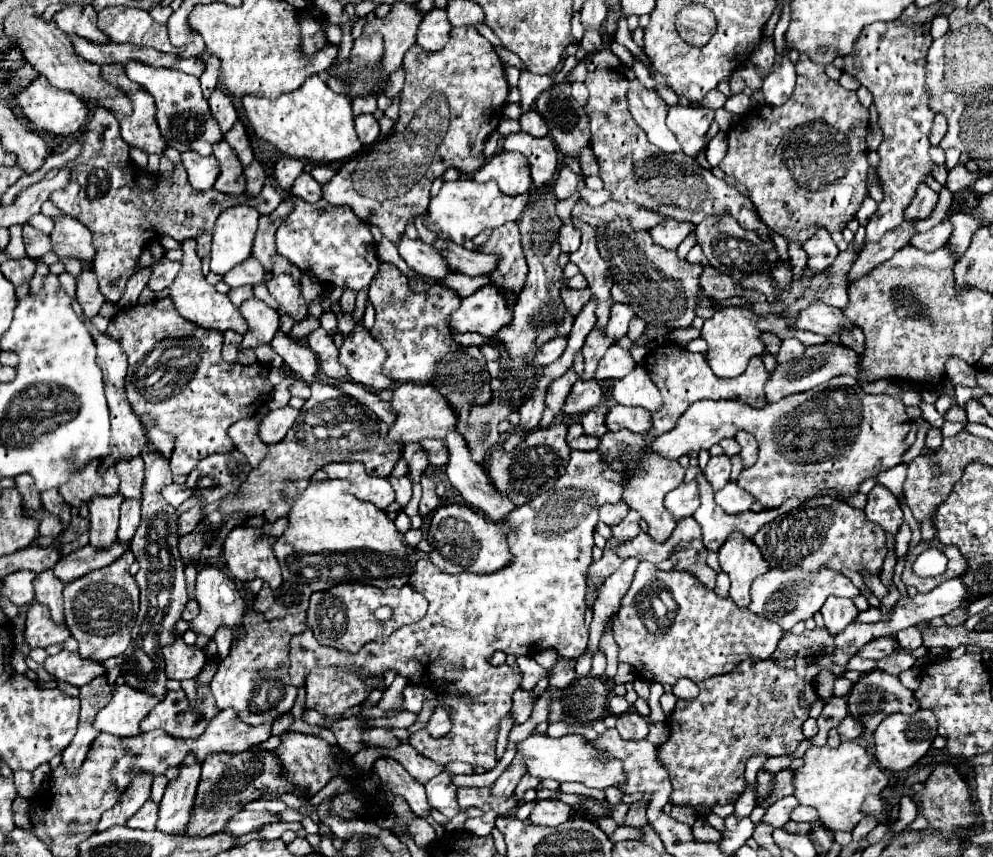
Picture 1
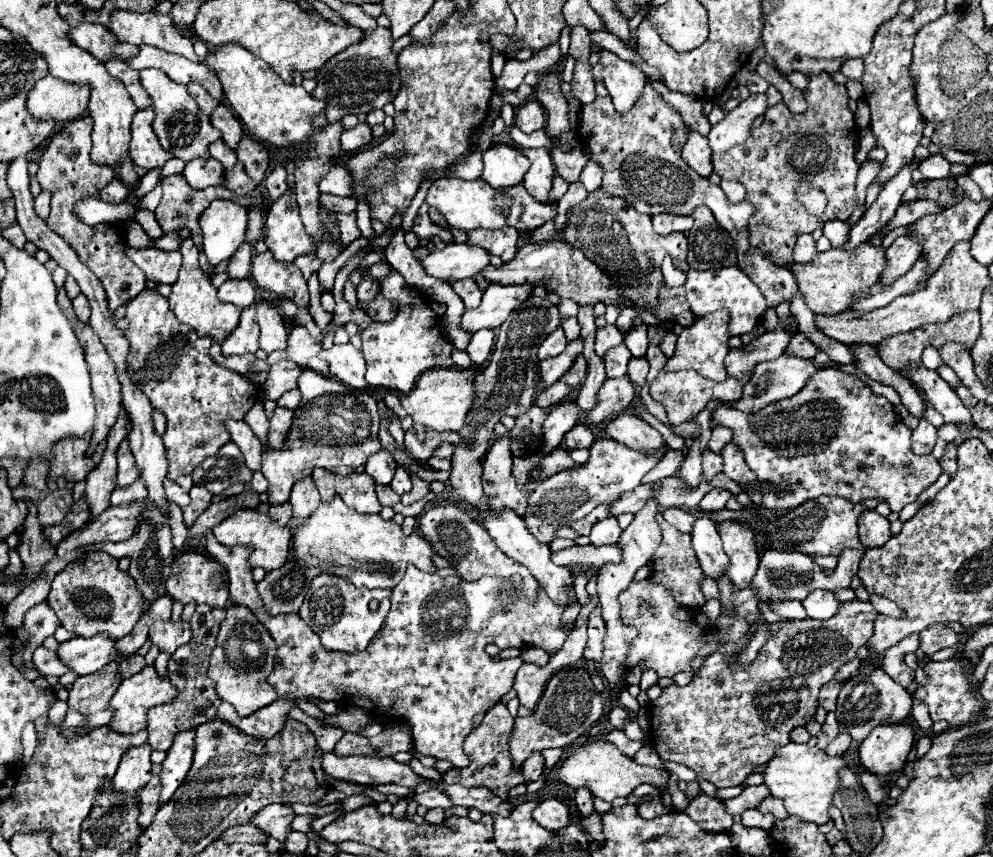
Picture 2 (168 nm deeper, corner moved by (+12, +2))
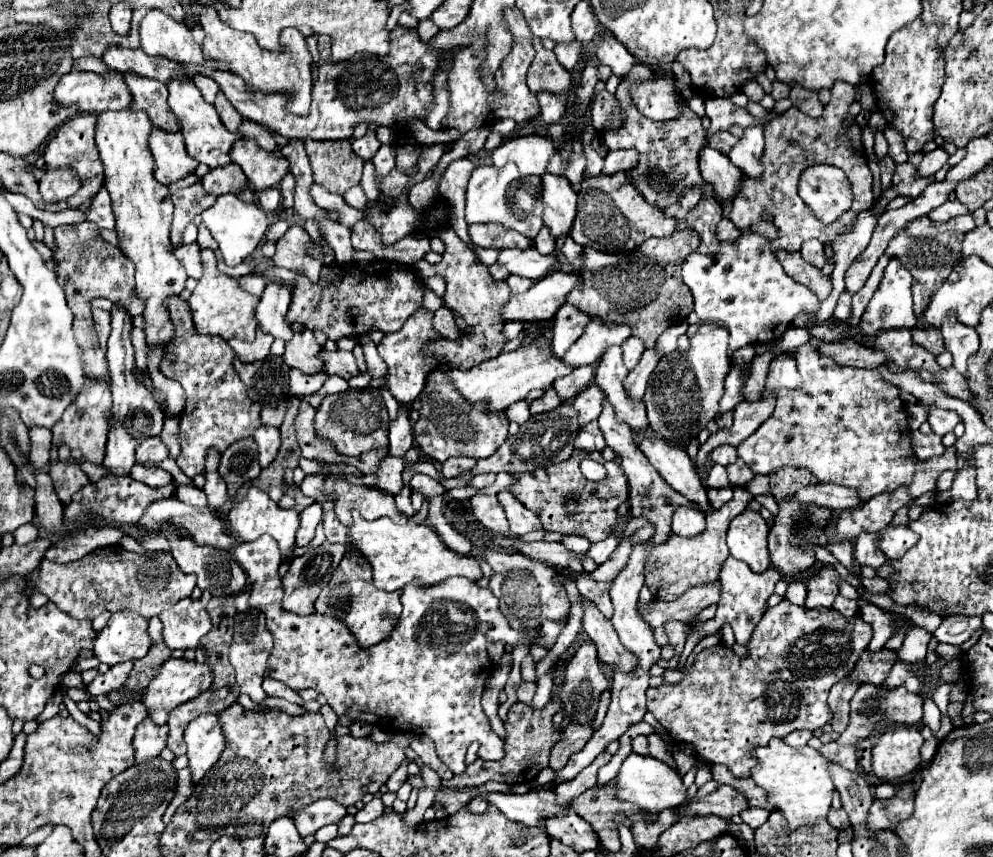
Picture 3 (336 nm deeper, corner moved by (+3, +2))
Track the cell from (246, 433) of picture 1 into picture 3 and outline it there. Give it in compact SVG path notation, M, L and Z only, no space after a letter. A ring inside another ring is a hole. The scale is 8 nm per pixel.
M261 425L261 427L253 433L253 439L255 439L257 451L259 451L259 465L265 469L265 467L269 467L269 463L277 457L277 451L279 451L279 445L281 445L279 429Z

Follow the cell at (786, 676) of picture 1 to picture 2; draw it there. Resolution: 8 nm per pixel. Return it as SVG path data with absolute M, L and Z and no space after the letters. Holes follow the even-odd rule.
M858 599L842 603L838 615L826 621L816 619L786 619L770 625L772 635L758 651L756 659L746 667L730 667L730 655L740 651L738 643L726 643L716 653L708 655L686 687L666 687L662 695L650 703L650 735L654 739L654 749L660 759L684 763L700 779L714 783L716 787L736 787L740 785L758 765L772 759L772 749L780 743L788 743L788 733L796 727L804 727L814 719L818 709L818 691L824 683L832 681L838 669L848 663L858 647L862 647L874 631L874 619L878 613L872 603L862 603Z

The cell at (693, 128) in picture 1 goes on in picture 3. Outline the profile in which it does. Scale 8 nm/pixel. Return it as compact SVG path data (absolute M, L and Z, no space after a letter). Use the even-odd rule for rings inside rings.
M703 147L699 155L699 169L701 177L717 191L717 201L733 199L737 195L741 183L741 169L733 167L727 155L711 147Z

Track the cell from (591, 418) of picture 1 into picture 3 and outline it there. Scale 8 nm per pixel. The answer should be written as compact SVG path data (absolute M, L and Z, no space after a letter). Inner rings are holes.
M647 349L641 355L641 361L637 363L637 367L623 381L623 387L625 387L625 393L629 395L629 399L643 401L647 381L649 381L649 377L651 377L657 363L659 363L659 355L655 353L655 349Z

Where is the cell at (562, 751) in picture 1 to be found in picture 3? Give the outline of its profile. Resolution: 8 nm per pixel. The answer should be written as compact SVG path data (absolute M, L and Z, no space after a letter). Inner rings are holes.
M631 753L623 759L621 769L615 777L615 795L621 801L629 801L639 805L643 811L649 813L661 813L665 807L677 807L681 805L687 797L685 797L685 785L681 783L681 777L675 769L667 767L665 763L661 763L659 759L653 757L641 757L637 753Z

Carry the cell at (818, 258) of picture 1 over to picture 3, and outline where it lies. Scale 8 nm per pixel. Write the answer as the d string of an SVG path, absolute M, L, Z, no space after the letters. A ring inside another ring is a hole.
M817 239L805 241L803 247L801 247L801 255L803 255L805 261L813 263L815 267L823 267L825 265L825 251L823 251L823 245Z

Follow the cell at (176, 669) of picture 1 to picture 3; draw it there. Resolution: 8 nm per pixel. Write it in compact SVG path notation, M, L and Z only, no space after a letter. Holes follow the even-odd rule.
M181 599L169 611L159 615L163 623L163 641L169 649L197 649L197 643L211 629L211 619L199 601Z

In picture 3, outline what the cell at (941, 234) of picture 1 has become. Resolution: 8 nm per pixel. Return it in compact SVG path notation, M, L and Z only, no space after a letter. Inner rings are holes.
M891 259L891 263L887 265L885 269L885 275L881 279L881 285L879 289L875 291L875 295L871 297L863 317L861 317L861 323L859 323L859 329L865 333L865 335L875 335L877 331L881 329L891 329L891 327L907 327L907 329L913 329L917 325L917 317L913 313L913 301L911 301L911 283L913 283L913 277L909 275L909 271L901 265L899 259Z

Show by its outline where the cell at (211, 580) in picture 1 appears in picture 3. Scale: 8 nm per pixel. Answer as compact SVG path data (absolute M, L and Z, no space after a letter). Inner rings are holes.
M169 529L161 531L159 537L167 539L169 553L173 553L173 559L177 561L177 565L181 567L181 571L197 575L197 587L201 591L209 591L213 597L221 597L221 595L237 595L239 591L245 589L247 577L245 577L243 569L239 567L239 563L231 557L229 551L215 549L215 547L209 547L209 545L197 545L197 543L193 543L187 537L177 537Z

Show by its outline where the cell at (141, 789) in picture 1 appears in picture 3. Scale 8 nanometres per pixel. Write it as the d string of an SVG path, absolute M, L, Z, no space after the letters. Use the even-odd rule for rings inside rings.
M147 717L135 733L133 749L135 749L135 763L143 763L149 759L159 757L159 753L165 749L167 743L167 725L153 725L153 721Z

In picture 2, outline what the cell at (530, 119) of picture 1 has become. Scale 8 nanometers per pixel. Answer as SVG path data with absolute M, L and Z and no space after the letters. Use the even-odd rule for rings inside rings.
M536 99L526 101L524 105L520 105L520 107L516 109L516 119L514 119L514 123L516 123L524 133L532 133L532 131L542 129L544 123L546 123L544 107L542 107Z

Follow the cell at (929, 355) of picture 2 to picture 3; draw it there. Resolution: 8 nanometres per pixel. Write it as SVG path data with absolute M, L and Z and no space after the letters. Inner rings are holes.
M918 322L919 327L913 330L913 339L921 345L921 347L925 347L927 351L931 351L933 355L941 355L943 353L943 341L941 341L941 333L939 331L935 331L935 329L921 329L921 327L925 327L925 325L921 325Z

